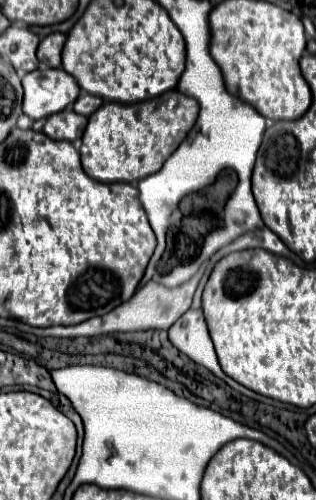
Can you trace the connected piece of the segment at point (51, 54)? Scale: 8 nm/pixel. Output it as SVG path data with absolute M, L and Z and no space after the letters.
M50 33L38 45L38 61L46 63L48 67L60 67L60 51L66 41L64 33Z

